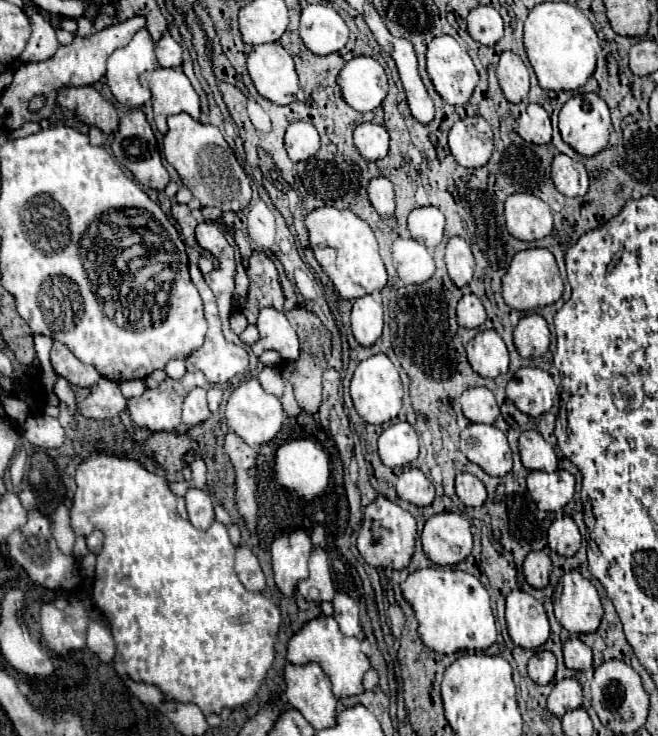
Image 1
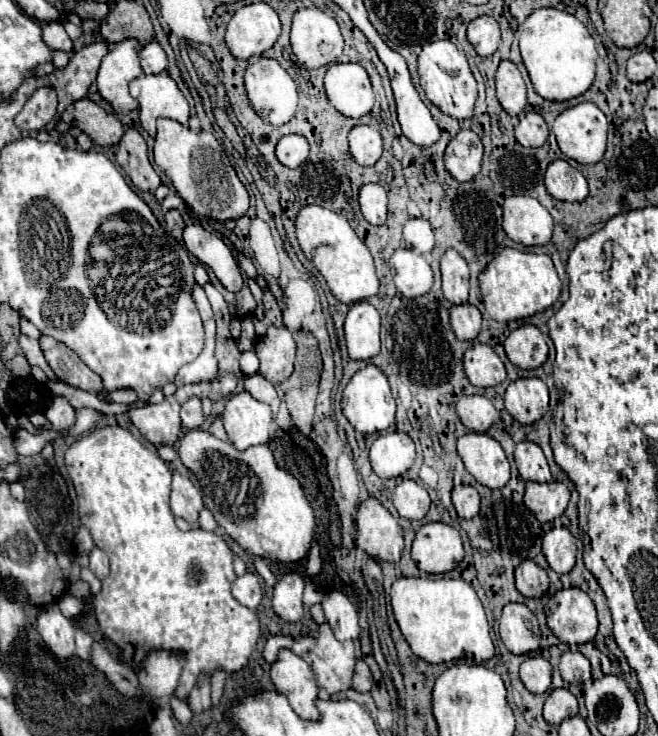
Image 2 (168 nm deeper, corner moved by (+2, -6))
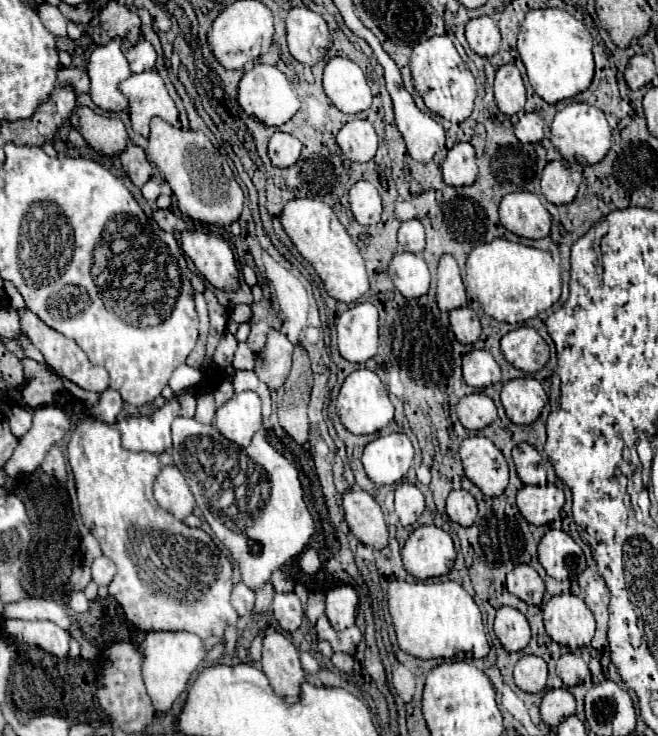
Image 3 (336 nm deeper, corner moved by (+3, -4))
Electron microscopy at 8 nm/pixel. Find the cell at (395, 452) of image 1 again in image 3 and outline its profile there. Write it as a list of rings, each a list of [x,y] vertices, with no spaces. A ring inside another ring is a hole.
[[[386,434],[372,440],[362,454],[368,478],[376,484],[398,484],[414,460],[414,448],[406,434]]]

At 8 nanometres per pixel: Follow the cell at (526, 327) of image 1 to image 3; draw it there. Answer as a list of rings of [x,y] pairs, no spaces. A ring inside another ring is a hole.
[[[520,326],[508,334],[502,336],[500,342],[504,358],[524,372],[538,372],[548,362],[548,344],[544,338],[528,326]]]

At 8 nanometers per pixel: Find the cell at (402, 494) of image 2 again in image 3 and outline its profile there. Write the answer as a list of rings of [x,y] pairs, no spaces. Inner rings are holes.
[[[398,484],[394,492],[394,504],[402,526],[410,526],[424,512],[424,494],[414,484]]]

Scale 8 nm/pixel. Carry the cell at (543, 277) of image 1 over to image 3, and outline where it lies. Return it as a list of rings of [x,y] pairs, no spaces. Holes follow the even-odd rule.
[[[496,238],[488,244],[476,246],[468,254],[466,282],[468,282],[468,290],[472,290],[478,296],[478,302],[482,304],[484,312],[488,316],[492,316],[500,322],[508,322],[508,324],[520,324],[524,320],[530,320],[536,314],[540,314],[542,310],[548,310],[560,298],[560,266],[552,260],[550,252],[530,248],[524,244],[516,244],[516,242],[510,242],[504,238]]]

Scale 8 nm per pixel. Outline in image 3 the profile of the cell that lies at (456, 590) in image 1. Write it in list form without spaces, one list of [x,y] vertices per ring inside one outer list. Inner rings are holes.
[[[394,580],[388,586],[388,608],[390,616],[394,620],[396,636],[398,636],[398,646],[416,658],[456,658],[456,656],[466,656],[470,658],[484,658],[490,652],[490,644],[484,632],[482,624],[482,614],[480,608],[476,606],[474,598],[458,584],[452,580],[428,580],[428,582],[402,582]]]

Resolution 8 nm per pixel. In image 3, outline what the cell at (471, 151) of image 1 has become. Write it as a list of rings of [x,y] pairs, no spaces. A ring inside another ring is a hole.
[[[458,142],[448,150],[442,162],[444,182],[450,186],[472,186],[478,174],[474,146],[470,142]]]

